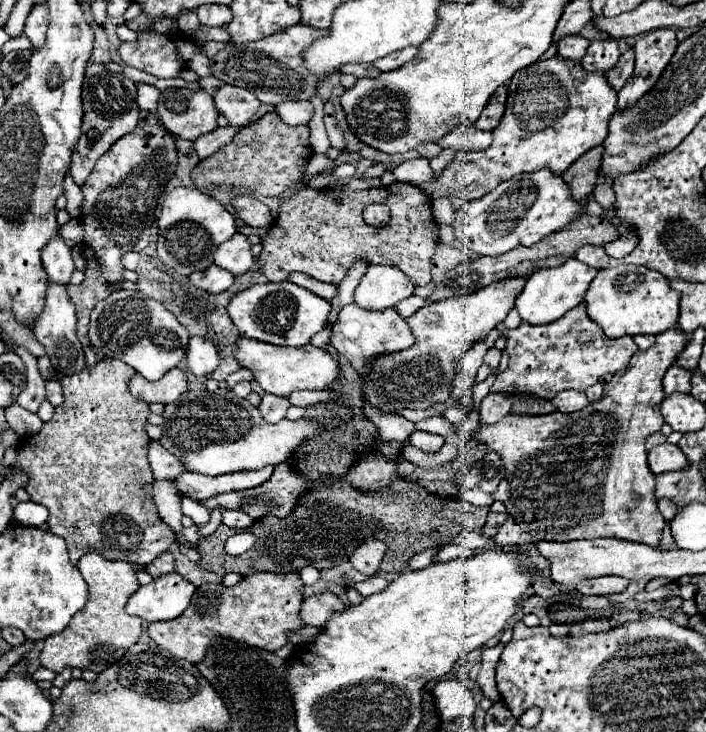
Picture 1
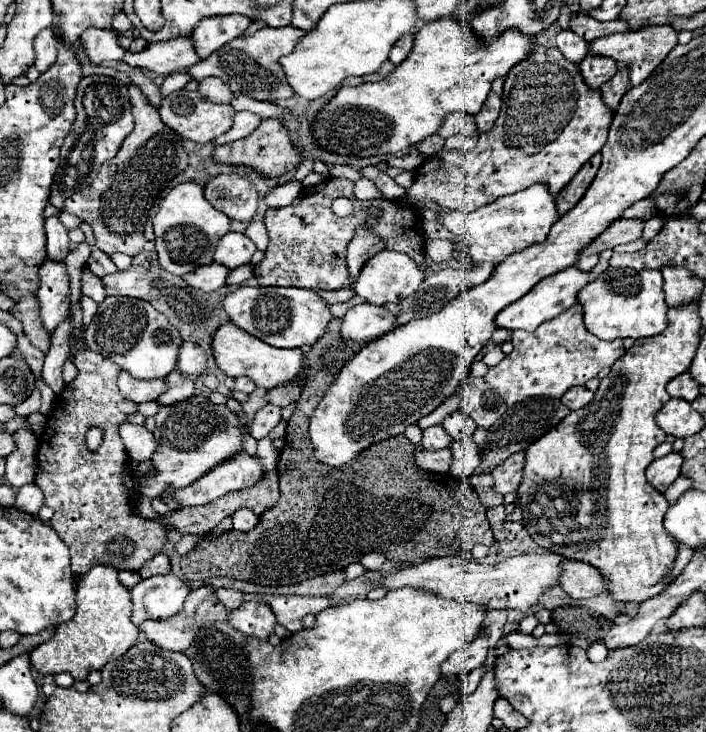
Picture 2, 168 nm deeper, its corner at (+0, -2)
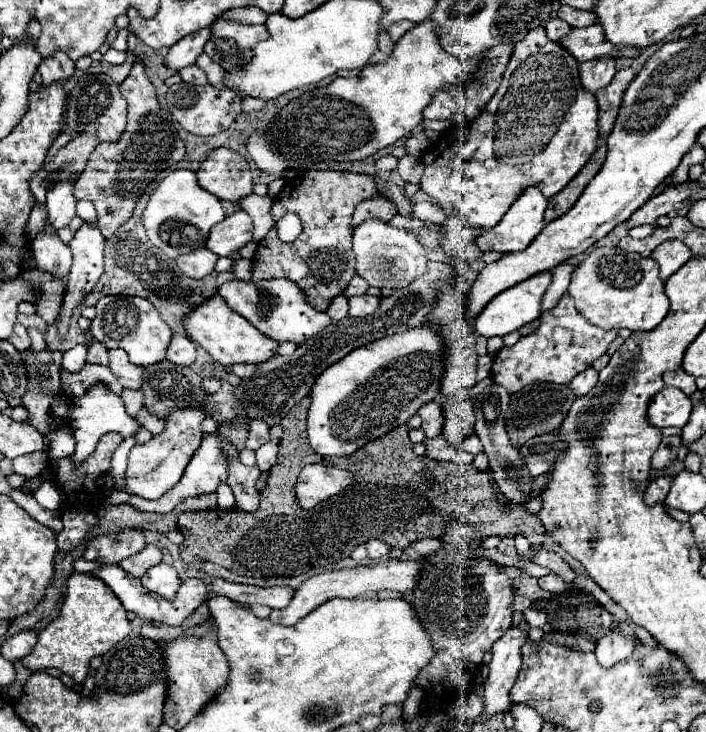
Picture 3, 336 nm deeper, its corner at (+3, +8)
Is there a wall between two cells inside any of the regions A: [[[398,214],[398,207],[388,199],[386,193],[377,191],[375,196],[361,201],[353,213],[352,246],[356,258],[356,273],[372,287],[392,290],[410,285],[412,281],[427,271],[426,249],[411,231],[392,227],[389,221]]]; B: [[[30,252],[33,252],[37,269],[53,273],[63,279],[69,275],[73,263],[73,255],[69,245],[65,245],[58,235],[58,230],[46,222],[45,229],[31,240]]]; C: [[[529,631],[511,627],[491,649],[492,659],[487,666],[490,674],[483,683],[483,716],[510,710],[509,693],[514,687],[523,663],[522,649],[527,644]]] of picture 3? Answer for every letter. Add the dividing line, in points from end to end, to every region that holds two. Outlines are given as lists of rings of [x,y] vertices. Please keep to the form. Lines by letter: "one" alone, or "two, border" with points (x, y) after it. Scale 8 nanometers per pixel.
A: two, border (388, 222), (379, 217), (368, 217), (362, 219), (353, 228)
B: one
C: one

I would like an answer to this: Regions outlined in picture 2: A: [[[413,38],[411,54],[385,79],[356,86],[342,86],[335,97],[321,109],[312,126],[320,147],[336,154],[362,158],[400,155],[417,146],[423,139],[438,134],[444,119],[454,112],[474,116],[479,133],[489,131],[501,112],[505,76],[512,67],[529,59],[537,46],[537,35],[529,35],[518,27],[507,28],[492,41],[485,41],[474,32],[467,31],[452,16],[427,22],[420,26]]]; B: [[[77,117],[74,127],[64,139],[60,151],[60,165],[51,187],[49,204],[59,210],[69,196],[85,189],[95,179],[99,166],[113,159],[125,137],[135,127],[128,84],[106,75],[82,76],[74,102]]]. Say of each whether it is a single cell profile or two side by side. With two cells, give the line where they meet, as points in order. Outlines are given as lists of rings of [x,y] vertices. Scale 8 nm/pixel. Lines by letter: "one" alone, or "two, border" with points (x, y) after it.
A: two, border (503, 78), (499, 77), (491, 84), (481, 108), (474, 116)
B: one

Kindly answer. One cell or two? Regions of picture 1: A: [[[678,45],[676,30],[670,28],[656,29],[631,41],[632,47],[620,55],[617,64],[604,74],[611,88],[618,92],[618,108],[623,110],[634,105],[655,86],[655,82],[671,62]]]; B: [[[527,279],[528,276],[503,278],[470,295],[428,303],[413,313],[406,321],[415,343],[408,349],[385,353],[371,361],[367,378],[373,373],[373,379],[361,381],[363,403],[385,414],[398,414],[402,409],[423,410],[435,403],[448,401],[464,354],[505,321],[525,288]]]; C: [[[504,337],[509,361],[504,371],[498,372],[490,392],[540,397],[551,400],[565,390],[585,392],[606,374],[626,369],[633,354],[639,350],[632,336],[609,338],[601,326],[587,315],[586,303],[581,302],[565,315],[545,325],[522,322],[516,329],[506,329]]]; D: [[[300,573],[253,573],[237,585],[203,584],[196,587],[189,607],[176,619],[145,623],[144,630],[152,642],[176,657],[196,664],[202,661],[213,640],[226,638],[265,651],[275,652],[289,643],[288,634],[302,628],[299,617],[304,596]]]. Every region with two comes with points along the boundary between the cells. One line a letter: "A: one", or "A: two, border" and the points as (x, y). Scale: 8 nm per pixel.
A: two, border (631, 47), (634, 56), (633, 72), (617, 91)
B: one
C: one
D: one

